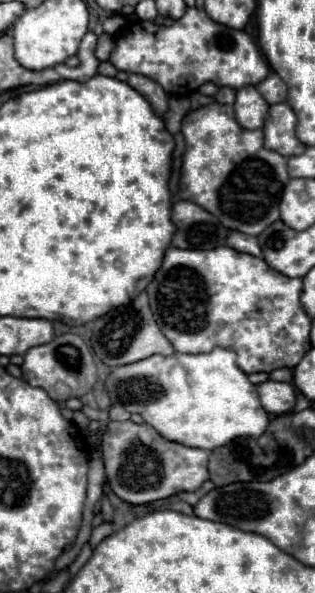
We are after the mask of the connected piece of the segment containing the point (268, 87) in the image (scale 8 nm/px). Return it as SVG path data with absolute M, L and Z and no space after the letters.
M271 72L263 82L259 82L257 90L259 94L263 94L267 104L279 104L287 100L287 86L275 72Z

